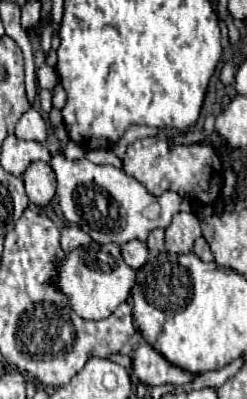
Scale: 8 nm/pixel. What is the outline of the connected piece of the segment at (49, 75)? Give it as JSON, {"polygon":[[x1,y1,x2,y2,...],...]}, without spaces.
{"polygon":[[42,63,42,65,38,67,36,79,38,79,38,87,40,87,40,89,54,89,56,83,58,83,58,77,56,77,54,67,50,67,48,63]]}

